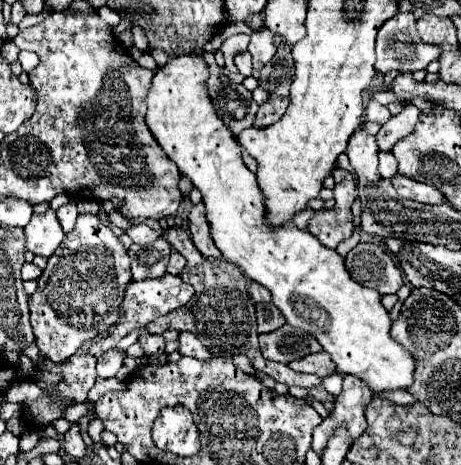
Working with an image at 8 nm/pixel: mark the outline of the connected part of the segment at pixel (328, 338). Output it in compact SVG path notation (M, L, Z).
M181 55L177 59L169 59L165 67L159 67L155 71L151 89L147 93L147 127L159 141L167 157L175 161L179 171L187 175L201 191L205 215L211 225L211 235L217 249L249 279L261 283L271 291L273 303L285 315L285 321L291 327L307 329L309 335L313 335L321 343L323 351L331 355L339 373L359 377L361 381L369 383L369 389L377 395L385 391L407 389L409 383L413 383L415 359L389 335L391 319L387 309L381 305L381 295L355 283L349 277L339 253L335 249L323 247L309 231L301 231L293 223L285 223L277 229L269 229L265 225L265 205L257 179L245 167L237 139L233 139L233 133L215 113L215 107L207 95L207 79L209 67L201 55Z

